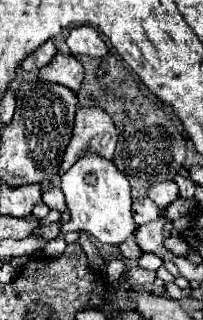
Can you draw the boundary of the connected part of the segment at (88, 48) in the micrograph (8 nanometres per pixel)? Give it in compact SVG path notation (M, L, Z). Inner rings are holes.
M78 25L70 29L70 35L66 39L66 45L70 47L72 55L88 55L88 57L102 57L106 55L108 47L100 33L92 25Z

